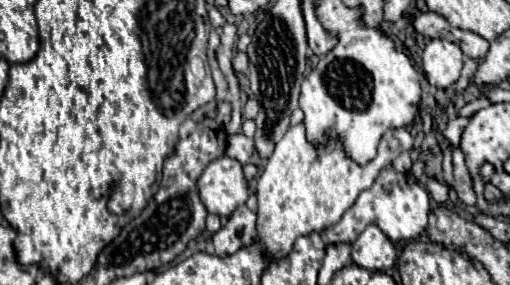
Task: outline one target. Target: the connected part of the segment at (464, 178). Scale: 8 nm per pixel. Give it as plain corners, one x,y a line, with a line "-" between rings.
461,148
453,150
453,172
455,172
453,188
455,188
457,196
461,198
461,202
475,204
475,190
473,190
473,182
471,182
469,170
465,166
465,156
463,156

